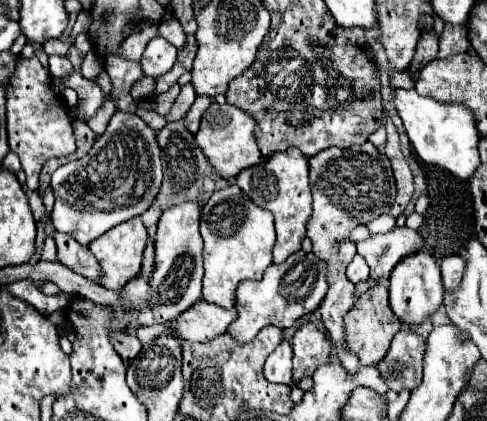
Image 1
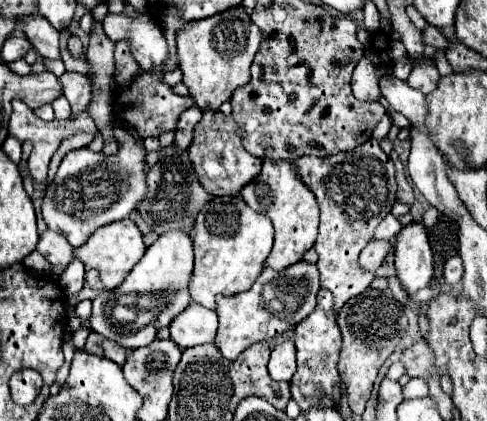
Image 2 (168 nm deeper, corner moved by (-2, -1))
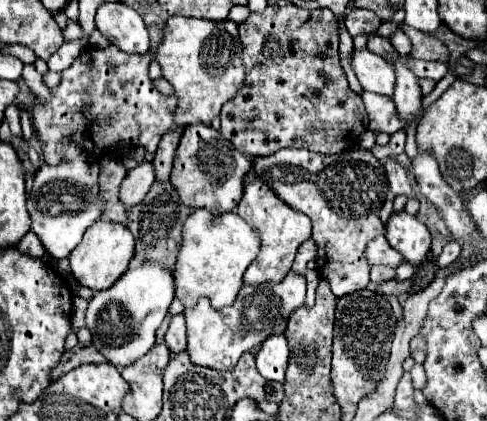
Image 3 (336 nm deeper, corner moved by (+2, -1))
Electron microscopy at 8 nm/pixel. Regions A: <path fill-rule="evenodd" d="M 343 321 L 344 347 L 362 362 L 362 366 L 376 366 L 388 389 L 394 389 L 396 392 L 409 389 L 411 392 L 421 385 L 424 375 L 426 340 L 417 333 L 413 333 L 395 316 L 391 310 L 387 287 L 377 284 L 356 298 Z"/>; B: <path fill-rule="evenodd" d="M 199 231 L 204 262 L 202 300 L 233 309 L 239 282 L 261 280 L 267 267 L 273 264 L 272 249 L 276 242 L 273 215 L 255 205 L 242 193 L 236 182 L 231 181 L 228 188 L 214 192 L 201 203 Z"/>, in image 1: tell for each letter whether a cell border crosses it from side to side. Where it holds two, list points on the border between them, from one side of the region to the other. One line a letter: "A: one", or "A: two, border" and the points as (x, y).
A: two, border (403, 325), (392, 337), (384, 356), (376, 365)
B: one

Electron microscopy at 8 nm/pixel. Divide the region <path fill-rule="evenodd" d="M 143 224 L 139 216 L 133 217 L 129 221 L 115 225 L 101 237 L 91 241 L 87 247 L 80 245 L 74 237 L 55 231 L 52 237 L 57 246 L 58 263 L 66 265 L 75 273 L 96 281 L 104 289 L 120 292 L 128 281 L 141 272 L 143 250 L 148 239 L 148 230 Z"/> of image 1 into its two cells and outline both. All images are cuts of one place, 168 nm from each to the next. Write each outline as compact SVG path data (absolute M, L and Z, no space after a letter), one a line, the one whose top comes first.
M139 216L133 217L129 221L115 225L101 237L89 243L90 252L97 258L98 265L101 267L101 276L96 283L102 288L120 292L128 281L141 272L143 250L148 239L148 230L143 224Z
M53 233L55 245L57 246L58 263L66 265L75 273L79 273L92 281L96 281L101 276L101 267L97 258L90 252L89 246L80 245L74 237L66 233Z

